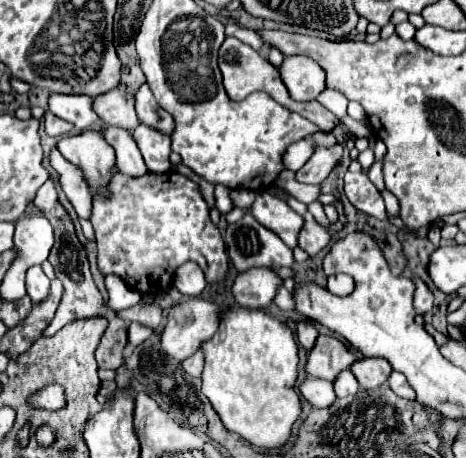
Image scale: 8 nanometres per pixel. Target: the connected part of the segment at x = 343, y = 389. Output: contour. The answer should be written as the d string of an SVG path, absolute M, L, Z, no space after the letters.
M345 369L345 373L337 375L337 381L333 381L335 387L335 395L337 397L347 397L347 395L355 395L357 393L357 379L353 377L353 373L349 369Z

